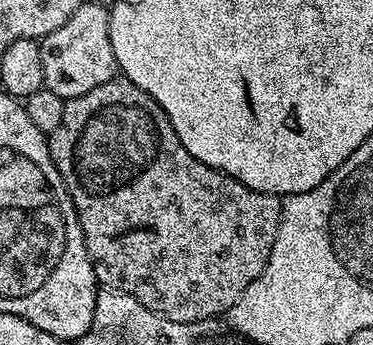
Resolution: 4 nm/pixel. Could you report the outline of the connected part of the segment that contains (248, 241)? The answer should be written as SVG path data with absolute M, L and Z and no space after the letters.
M124 75L113 76L107 83L95 87L95 91L87 91L87 95L68 98L63 107L63 119L60 120L59 127L48 134L47 140L51 159L57 164L59 175L71 195L71 203L81 224L93 270L104 288L123 291L139 299L143 307L155 311L161 317L178 321L180 325L192 326L193 321L205 321L208 317L219 316L220 313L221 316L228 314L230 307L243 295L243 291L247 291L247 287L255 283L255 279L259 279L263 267L267 267L267 259L271 255L271 247L275 243L275 235L281 222L282 198L275 193L255 191L239 179L195 159L195 155L191 155L191 151L187 151L187 147L179 143L179 135L175 135L175 127L171 127L163 107L159 107L159 103L155 103L155 99L147 95L147 91L135 87L135 83L128 81Z

